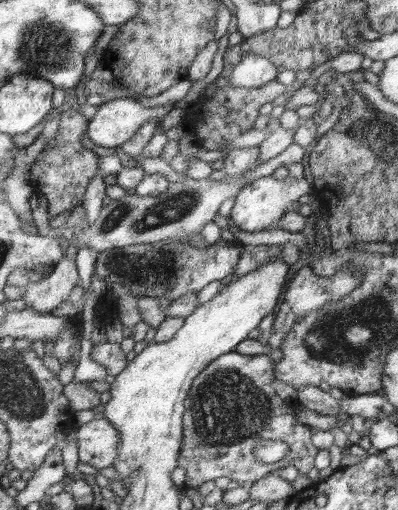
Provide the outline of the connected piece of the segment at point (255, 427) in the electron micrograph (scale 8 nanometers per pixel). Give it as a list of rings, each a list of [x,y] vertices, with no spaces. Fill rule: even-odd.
[[[238,352],[220,356],[198,376],[185,400],[183,444],[179,466],[186,471],[183,487],[194,487],[228,477],[233,484],[245,486],[277,472],[295,466],[300,475],[314,468],[318,448],[310,442],[310,428],[298,421],[295,406],[276,394],[272,387],[274,362],[267,355],[243,356]],[[260,439],[282,440],[292,448],[289,457],[275,464],[263,464],[254,459],[252,447]]]

